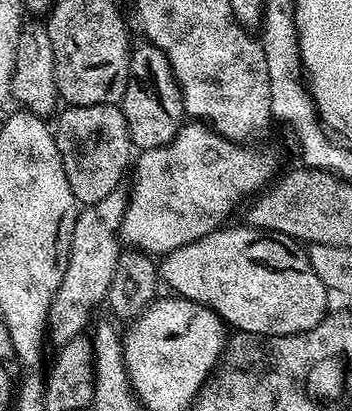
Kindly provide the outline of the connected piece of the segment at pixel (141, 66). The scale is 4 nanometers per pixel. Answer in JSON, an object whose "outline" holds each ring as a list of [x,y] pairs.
{"outline":[[[141,41],[141,44],[134,46],[129,53],[129,80],[127,89],[119,104],[121,111],[125,114],[127,129],[129,130],[129,142],[138,152],[147,149],[155,149],[167,145],[175,137],[175,133],[181,128],[186,118],[185,102],[181,99],[181,90],[177,79],[173,76],[171,61],[165,56],[155,44],[148,41]]]}

